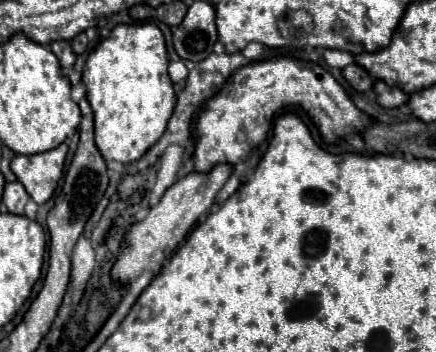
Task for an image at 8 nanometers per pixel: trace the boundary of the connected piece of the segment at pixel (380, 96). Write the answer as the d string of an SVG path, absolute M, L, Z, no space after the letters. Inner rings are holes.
M382 80L374 82L374 92L376 92L376 102L382 108L398 108L400 104L408 102L408 94L404 94L404 98L402 98L402 90L400 88L394 90L386 82L382 82Z

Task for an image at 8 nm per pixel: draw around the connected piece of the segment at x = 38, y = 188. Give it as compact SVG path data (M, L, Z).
M60 144L58 148L42 154L32 154L32 156L16 154L12 158L10 164L12 172L24 184L28 196L36 204L44 204L54 194L54 188L58 186L58 180L62 176L66 152L68 146Z

